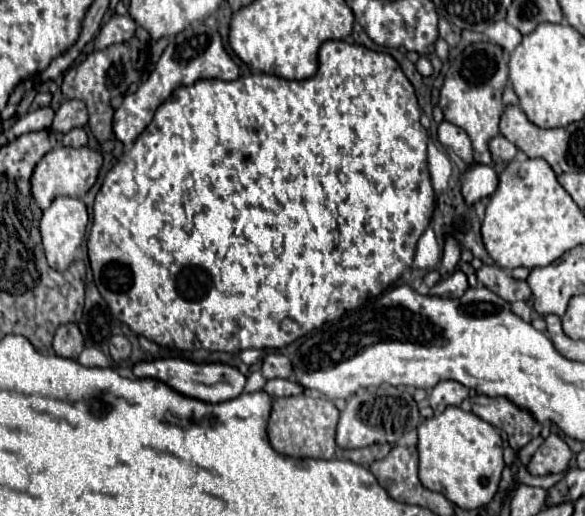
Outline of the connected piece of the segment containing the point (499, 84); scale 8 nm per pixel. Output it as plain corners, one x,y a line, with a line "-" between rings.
481,41
467,45
461,53
451,57
449,71
441,87
439,105
443,109
443,115
449,123
461,127
469,135
475,151
475,163
479,165
491,165
487,143
499,133
499,119
505,111
501,97
503,89
507,87
507,73
509,71
505,51
495,43

